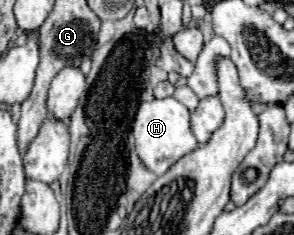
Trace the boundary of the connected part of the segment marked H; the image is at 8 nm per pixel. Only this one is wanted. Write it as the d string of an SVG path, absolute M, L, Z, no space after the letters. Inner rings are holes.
M174 97L140 103L132 133L136 139L136 153L140 161L156 175L164 175L180 157L198 147L198 141L190 131L190 111Z

